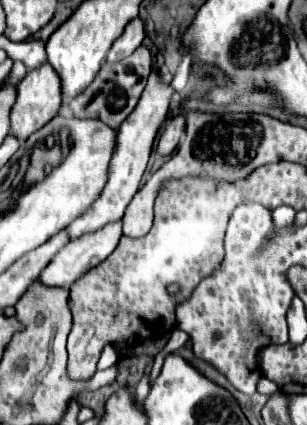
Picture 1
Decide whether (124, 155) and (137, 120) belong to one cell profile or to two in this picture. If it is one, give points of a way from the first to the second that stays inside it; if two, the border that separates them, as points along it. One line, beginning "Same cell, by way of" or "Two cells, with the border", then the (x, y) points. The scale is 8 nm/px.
Same cell, by way of (130, 138)

